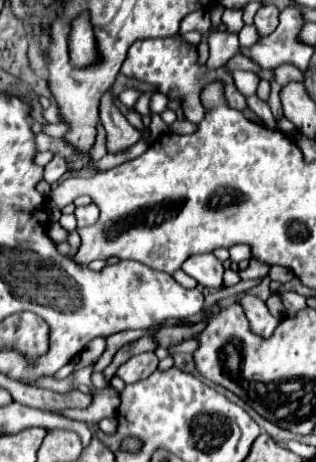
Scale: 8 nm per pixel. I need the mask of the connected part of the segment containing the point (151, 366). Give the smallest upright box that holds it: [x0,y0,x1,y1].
[117,353,157,383]

